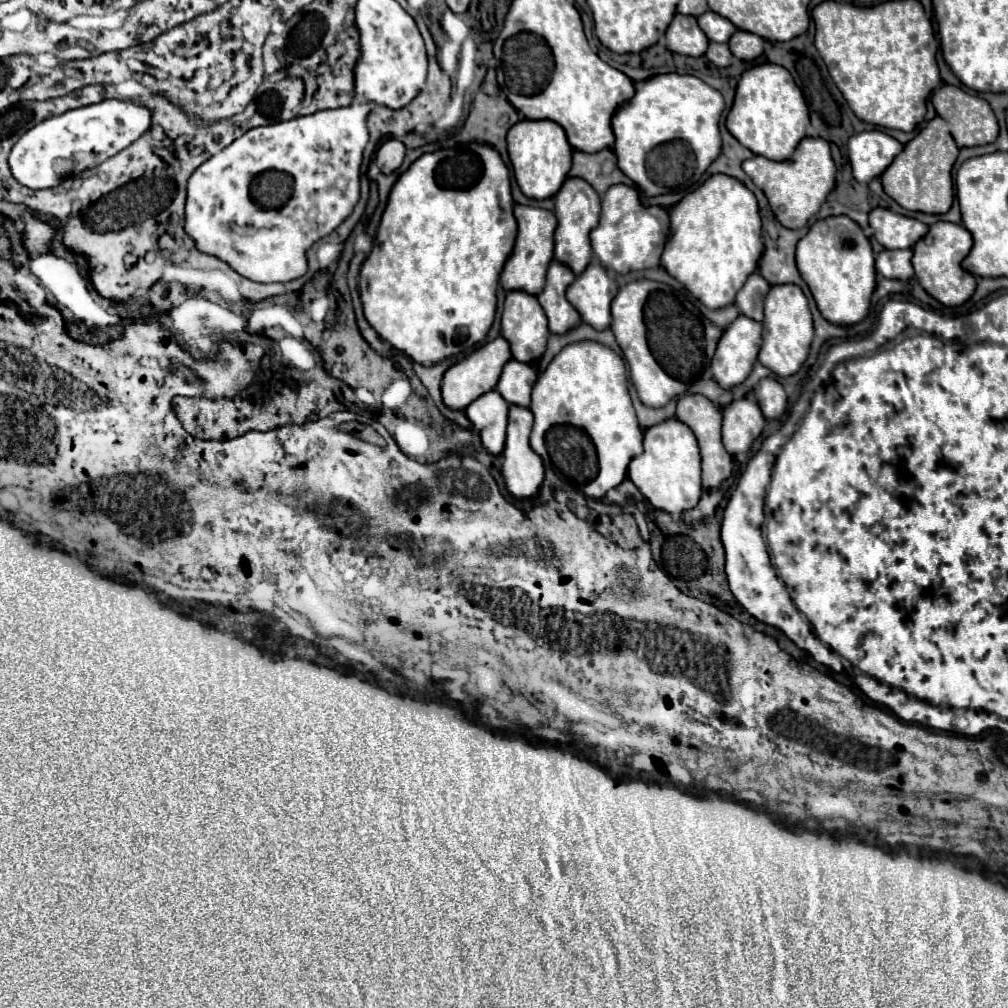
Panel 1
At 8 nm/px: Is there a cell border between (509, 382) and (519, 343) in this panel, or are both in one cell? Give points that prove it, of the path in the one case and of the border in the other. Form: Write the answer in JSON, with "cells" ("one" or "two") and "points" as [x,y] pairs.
{"cells":"two","points":[[512,359],[518,360],[519,363],[534,364]]}

